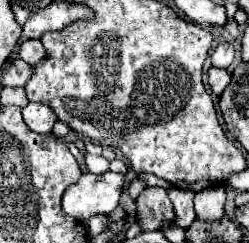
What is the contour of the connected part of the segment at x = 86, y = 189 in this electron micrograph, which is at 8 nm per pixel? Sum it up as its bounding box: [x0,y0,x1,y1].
[63,171,125,221]

